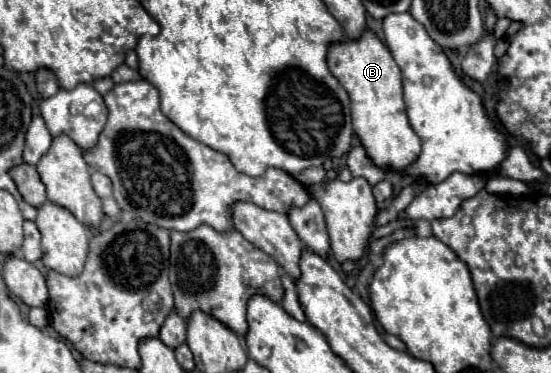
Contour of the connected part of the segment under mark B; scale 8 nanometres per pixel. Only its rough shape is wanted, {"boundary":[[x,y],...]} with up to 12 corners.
{"boundary":[[364,30],[330,44],[352,126],[380,168],[414,162],[402,74]]}

